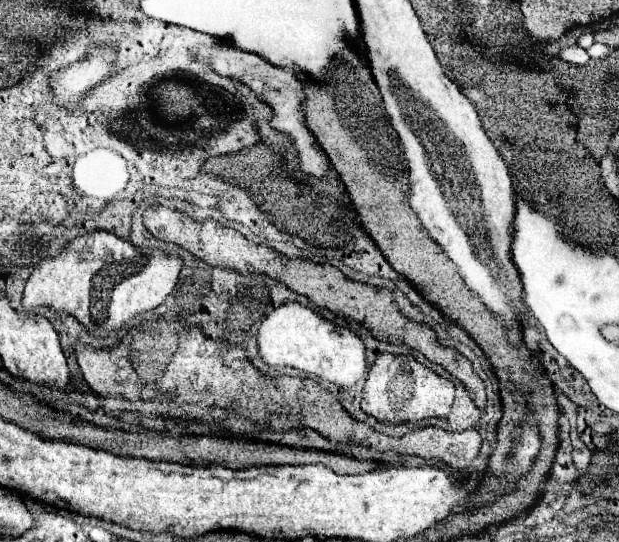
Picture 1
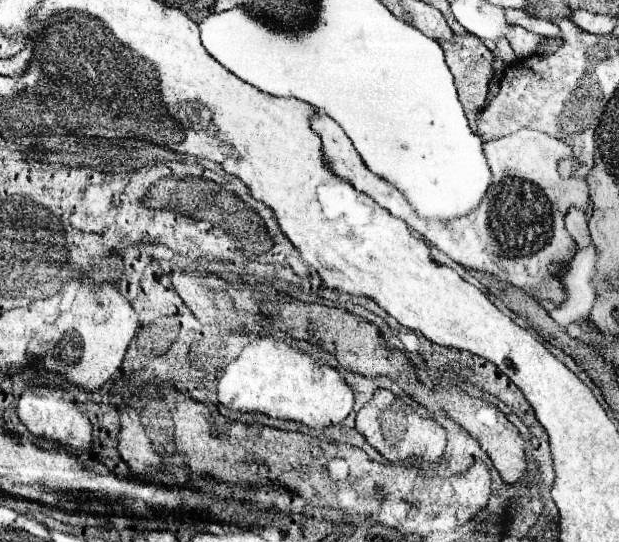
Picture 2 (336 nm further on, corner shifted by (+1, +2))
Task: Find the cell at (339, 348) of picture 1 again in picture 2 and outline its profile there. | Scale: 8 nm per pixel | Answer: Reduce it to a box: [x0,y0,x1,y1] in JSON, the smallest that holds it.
[217,340,353,430]

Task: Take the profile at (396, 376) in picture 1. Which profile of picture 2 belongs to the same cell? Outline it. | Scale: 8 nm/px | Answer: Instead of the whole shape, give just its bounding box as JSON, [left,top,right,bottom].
[355,390,445,464]

